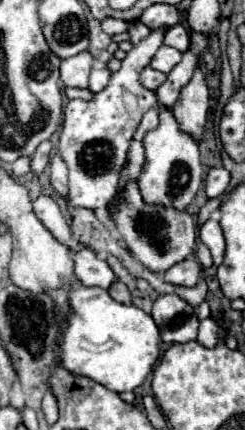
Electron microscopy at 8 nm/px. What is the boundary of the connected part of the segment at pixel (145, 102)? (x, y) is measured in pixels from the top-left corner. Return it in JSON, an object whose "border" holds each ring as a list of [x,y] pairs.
{"border":[[[157,28],[147,38],[137,42],[125,56],[123,66],[115,72],[105,90],[93,96],[91,102],[69,100],[65,108],[65,120],[59,140],[59,154],[69,166],[69,190],[67,190],[67,210],[75,208],[105,208],[119,188],[121,168],[133,134],[143,118],[143,114],[157,106],[155,92],[149,92],[139,82],[139,72],[149,64],[157,48],[163,44],[165,32],[169,28]]]}

